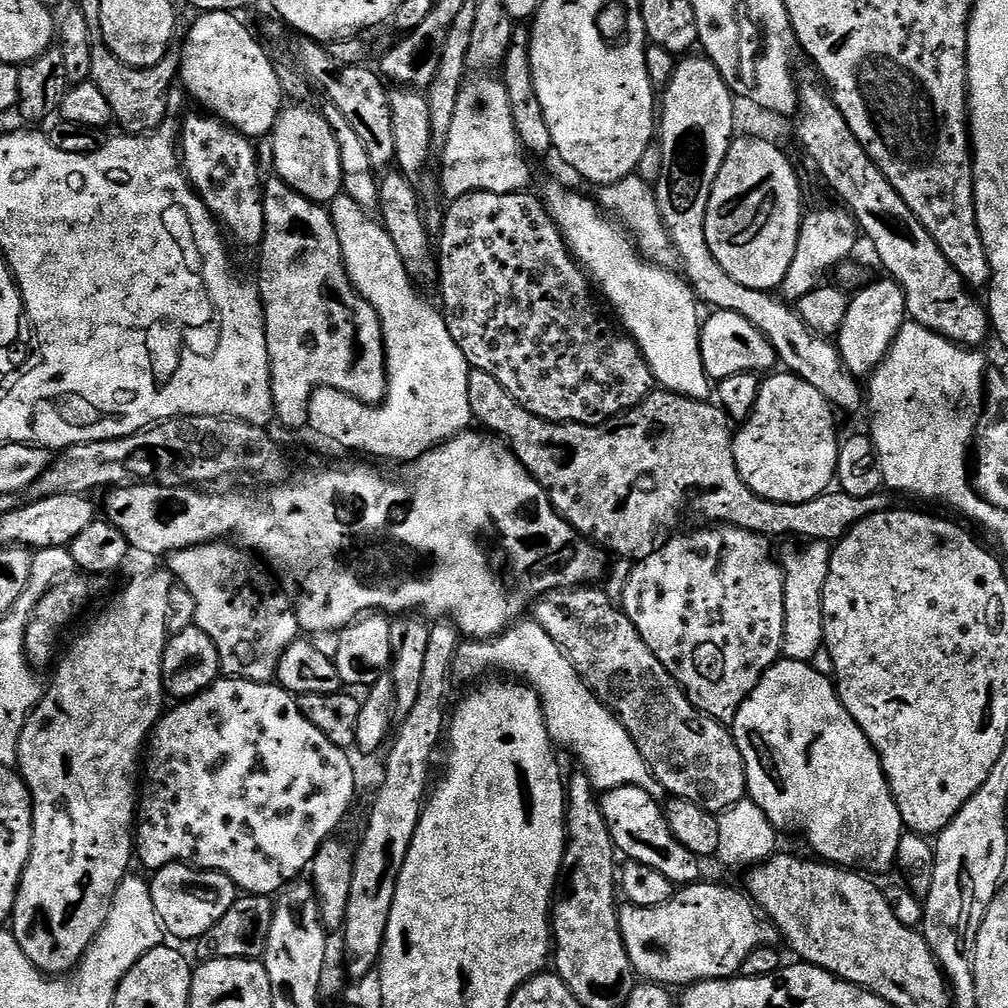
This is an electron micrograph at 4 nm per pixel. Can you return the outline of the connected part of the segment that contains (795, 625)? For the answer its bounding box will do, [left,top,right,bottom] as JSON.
[780,546,829,664]

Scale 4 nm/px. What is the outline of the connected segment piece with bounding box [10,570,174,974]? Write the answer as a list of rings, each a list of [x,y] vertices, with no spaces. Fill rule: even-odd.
[[[167,571],[152,572],[149,576],[136,576],[124,592],[120,592],[100,612],[93,628],[88,628],[68,648],[68,656],[61,655],[55,665],[56,673],[52,676],[52,685],[40,697],[40,703],[33,708],[24,723],[22,734],[16,741],[16,764],[24,785],[32,795],[32,845],[30,858],[24,867],[24,873],[18,886],[18,894],[14,902],[14,910],[10,917],[12,937],[22,946],[26,958],[38,971],[45,974],[67,974],[79,964],[92,940],[103,928],[111,900],[119,884],[129,875],[128,863],[134,860],[134,821],[138,803],[138,765],[146,748],[146,741],[152,735],[152,729],[159,722],[165,711],[166,693],[162,682],[162,654],[168,645],[170,627],[168,628],[168,612],[164,607],[168,604],[168,595],[172,592],[174,580]]]

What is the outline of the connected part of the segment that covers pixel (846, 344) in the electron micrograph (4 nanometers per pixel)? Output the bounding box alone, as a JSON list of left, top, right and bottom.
[834,278,906,377]

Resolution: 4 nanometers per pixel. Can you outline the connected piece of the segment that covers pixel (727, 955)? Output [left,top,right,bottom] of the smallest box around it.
[619,882,778,986]

